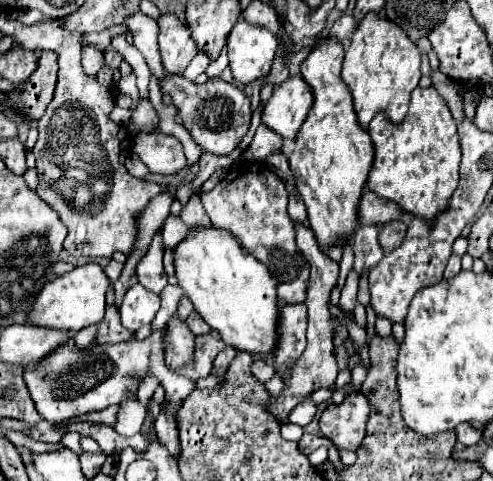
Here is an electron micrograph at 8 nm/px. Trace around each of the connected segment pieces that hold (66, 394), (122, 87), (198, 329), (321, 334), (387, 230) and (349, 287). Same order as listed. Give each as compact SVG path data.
M163 330L161 332L153 332L143 342L137 342L137 340L121 342L121 344L97 344L95 342L95 344L91 344L87 348L79 348L73 340L67 340L65 344L57 346L57 350L53 350L43 360L39 360L33 368L25 368L23 380L25 380L27 388L29 388L29 394L33 398L33 404L37 408L37 412L49 422L65 422L65 420L71 420L71 418L77 418L77 416L83 416L83 414L89 414L89 412L103 410L103 408L107 408L111 404L119 404L123 394L127 390L137 390L137 386L141 384L141 380L149 372L159 378L159 382L163 384L163 388L167 392L165 400L169 402L167 410L163 410L159 414L159 418L155 422L155 428L157 428L157 434L159 434L161 442L165 442L167 450L177 458L177 454L179 454L179 438L177 438L177 426L175 426L173 418L175 418L177 406L181 406L181 402L195 390L195 386L193 386L193 380L189 380L189 378L176 372L171 372L165 366L165 360L163 360Z
M134 72L127 77L120 78L116 86L121 93L127 94L131 97L133 101L132 108L134 109L137 106L140 97Z
M191 312L191 314L189 314L189 318L187 318L185 322L187 322L189 330L191 330L195 336L199 336L199 334L207 334L207 332L211 330L209 326L205 326L205 320L203 320L197 312Z
M297 224L297 248L303 252L305 260L311 266L311 284L309 284L309 292L307 292L307 308L309 308L309 328L307 328L307 348L301 354L301 358L291 366L287 378L283 380L283 392L279 396L270 396L269 412L281 422L285 424L291 410L309 394L313 394L317 388L331 388L335 384L337 378L337 360L335 360L335 352L333 352L333 316L329 312L329 296L331 290L337 286L337 278L339 278L339 266L337 262L333 262L331 258L327 258L319 244L317 238L313 234L313 230Z
M393 220L393 222L383 224L383 228L379 230L379 244L381 244L381 248L385 252L393 252L403 242L405 230L407 230L407 224L401 222L401 220Z
M351 270L347 274L347 282L345 282L343 290L341 290L339 304L341 304L343 310L353 310L353 306L357 302L357 282L359 282L359 274L355 274L355 270Z

